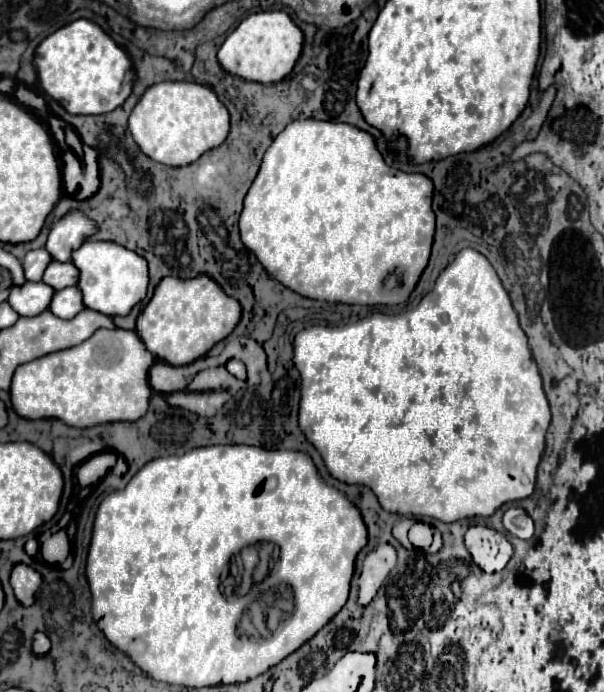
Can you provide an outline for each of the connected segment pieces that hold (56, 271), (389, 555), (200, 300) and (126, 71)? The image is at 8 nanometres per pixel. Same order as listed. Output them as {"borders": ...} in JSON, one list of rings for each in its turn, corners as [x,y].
{"borders":[[[[55,260],[45,268],[45,274],[43,274],[43,282],[49,284],[53,290],[75,286],[77,278],[79,278],[79,272],[71,262],[55,262]]],[[[379,544],[375,550],[367,554],[363,560],[361,576],[359,576],[359,604],[367,606],[375,592],[381,588],[389,572],[397,564],[397,552],[391,544]]],[[[167,276],[155,288],[151,302],[137,318],[137,334],[145,348],[159,360],[185,366],[207,354],[219,340],[231,334],[241,318],[241,306],[235,298],[225,296],[209,276],[197,276],[193,280],[173,280]]],[[[75,20],[65,28],[59,28],[51,36],[47,36],[35,50],[33,58],[39,84],[47,96],[57,100],[69,114],[107,114],[121,106],[133,88],[133,66],[123,48],[119,48],[97,24],[89,20]]]]}

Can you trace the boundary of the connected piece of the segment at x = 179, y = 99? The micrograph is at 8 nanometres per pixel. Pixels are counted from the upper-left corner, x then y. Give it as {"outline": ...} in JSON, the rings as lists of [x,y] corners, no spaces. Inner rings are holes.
{"outline":[[[159,82],[159,84],[153,84],[151,88],[147,88],[145,94],[135,104],[135,108],[131,110],[129,132],[145,156],[149,156],[151,160],[155,160],[159,164],[179,168],[179,166],[193,164],[201,154],[217,148],[227,138],[229,112],[217,100],[215,92],[209,86],[195,84],[195,82]]]}

